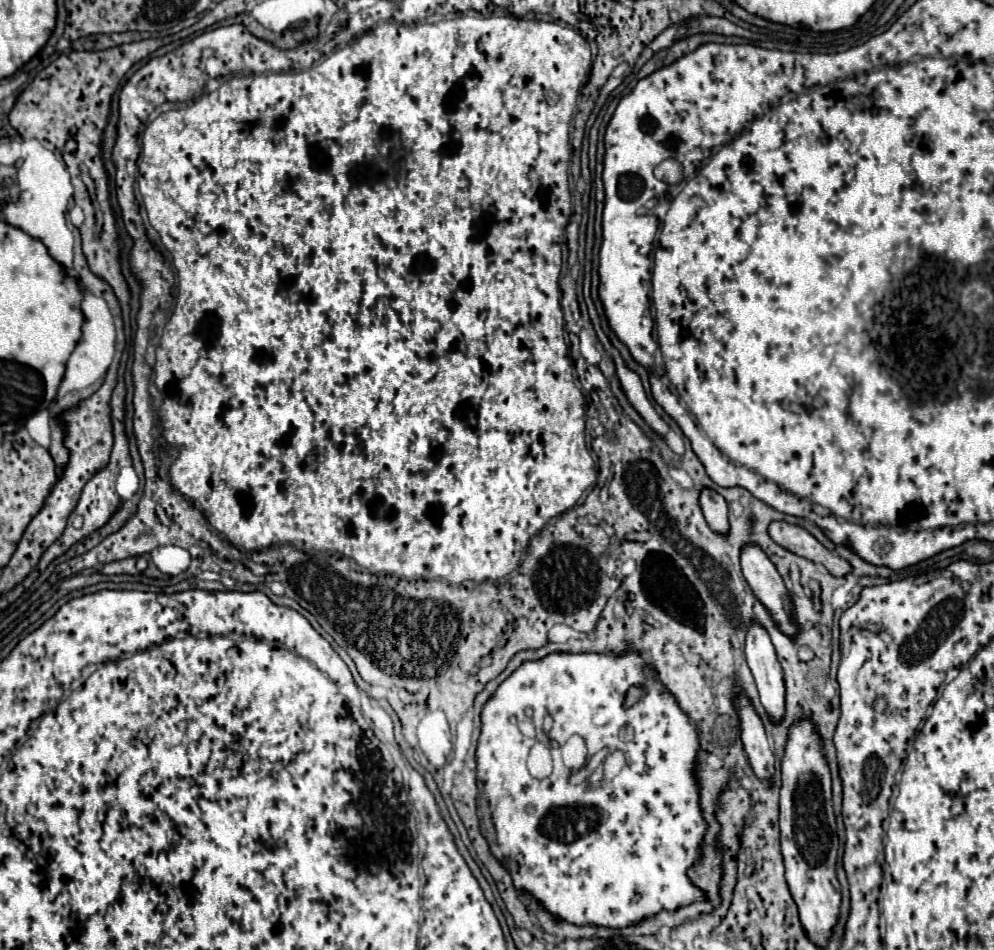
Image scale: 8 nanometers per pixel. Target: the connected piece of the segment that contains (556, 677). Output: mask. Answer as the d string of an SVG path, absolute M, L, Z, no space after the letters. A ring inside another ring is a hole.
M552 652L540 660L522 662L482 706L482 732L476 748L476 812L480 834L488 840L492 856L510 872L514 888L528 892L560 922L628 928L662 910L674 912L692 902L706 900L706 894L686 876L686 870L700 862L702 840L708 830L700 810L700 782L696 778L698 752L698 726L662 686L658 672L640 652ZM546 714L552 718L548 732L544 730ZM522 720L534 724L536 738L526 738L520 732ZM574 734L584 738L588 756L606 746L626 752L626 766L604 788L586 790L586 786L572 786L568 782L570 772L562 764L560 746ZM536 740L544 742L554 756L554 772L544 780L530 776L526 766L528 752ZM486 808L494 834L490 834L484 822Z

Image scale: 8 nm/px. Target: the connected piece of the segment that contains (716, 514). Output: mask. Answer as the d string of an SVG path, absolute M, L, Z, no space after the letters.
M702 490L700 506L702 506L702 512L704 512L708 526L716 534L728 534L730 524L728 524L728 504L726 504L726 500L714 490Z

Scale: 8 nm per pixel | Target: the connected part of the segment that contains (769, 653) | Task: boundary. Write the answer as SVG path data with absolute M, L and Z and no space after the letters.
M752 624L746 634L746 660L754 674L760 702L768 718L778 724L784 720L786 686L782 678L782 666L776 658L774 646L762 626Z

